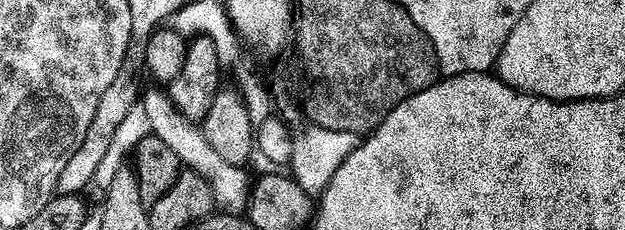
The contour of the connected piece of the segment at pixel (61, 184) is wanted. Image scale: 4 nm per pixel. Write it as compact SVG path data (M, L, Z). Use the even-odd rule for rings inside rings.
M132 27L132 36L126 45L126 57L122 57L122 66L118 68L118 74L115 75L114 81L110 81L110 86L102 92L102 97L98 97L98 109L94 109L94 117L86 129L86 137L82 137L82 145L74 149L70 161L66 161L62 173L58 173L56 195L75 195L83 192L83 187L97 178L96 171L100 168L103 157L106 156L114 131L125 120L126 115L134 111L141 98L140 73L142 75L145 70L144 54L148 37L145 31L140 31L140 27Z

